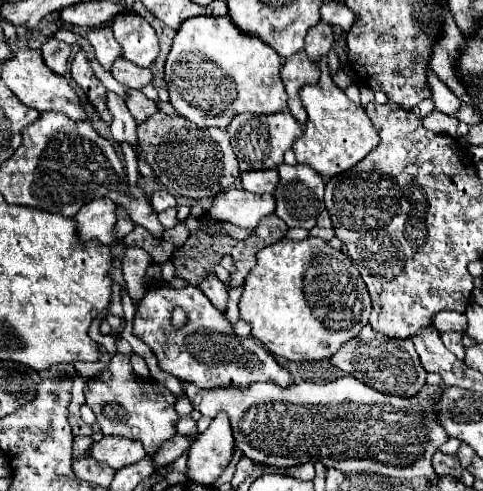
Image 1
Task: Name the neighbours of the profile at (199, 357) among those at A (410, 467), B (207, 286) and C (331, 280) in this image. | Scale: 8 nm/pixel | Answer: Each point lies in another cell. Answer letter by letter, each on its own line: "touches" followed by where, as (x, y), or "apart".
A: touches (239, 387)
B: touches (209, 300)
C: touches (261, 343)

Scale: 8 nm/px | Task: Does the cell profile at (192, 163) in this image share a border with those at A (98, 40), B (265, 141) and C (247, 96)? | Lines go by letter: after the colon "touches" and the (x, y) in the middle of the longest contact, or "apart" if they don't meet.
A: apart
B: touches (233, 150)
C: touches (201, 126)

